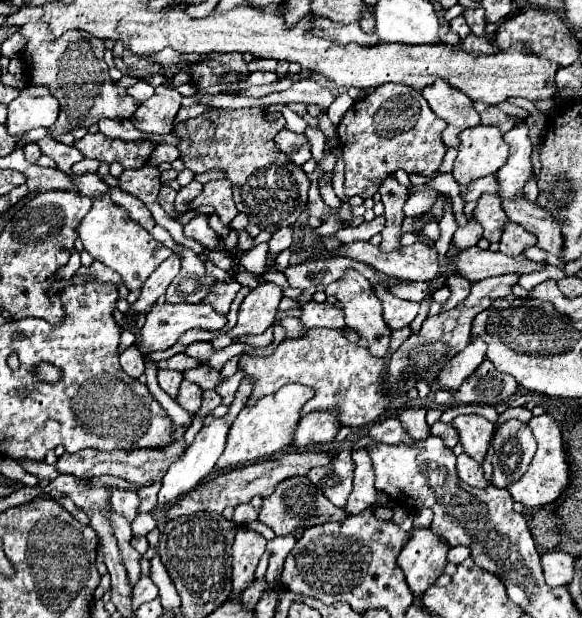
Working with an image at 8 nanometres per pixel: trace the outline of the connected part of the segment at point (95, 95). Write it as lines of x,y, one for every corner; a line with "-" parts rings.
27,23
19,33
27,39
23,61
27,73
31,67
31,85
51,87
51,95
55,95
61,105
59,119
51,127
51,137
67,133
73,127
91,127
103,117
123,121
135,113
135,99
127,95
125,87
115,87
109,77
109,67
103,61
105,45
101,39
93,39
86,31
76,29
55,39
47,27
39,27
39,23

